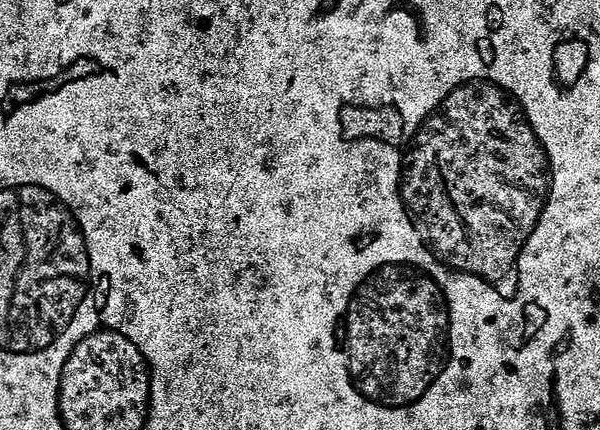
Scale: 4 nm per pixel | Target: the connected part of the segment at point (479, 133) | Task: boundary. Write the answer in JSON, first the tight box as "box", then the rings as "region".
{"box":[425,75,555,263],"region":[[[475,75],[443,102],[425,127],[435,134],[431,143],[435,146],[439,171],[455,212],[463,220],[474,246],[483,247],[491,263],[507,263],[514,255],[516,258],[521,247],[514,239],[526,241],[535,236],[537,227],[543,227],[543,219],[547,219],[547,211],[551,211],[551,202],[555,199],[555,159],[551,159],[551,151],[547,151],[547,143],[543,143],[543,135],[539,135],[537,121],[527,103],[523,103],[511,87],[499,83],[499,79]]]}

